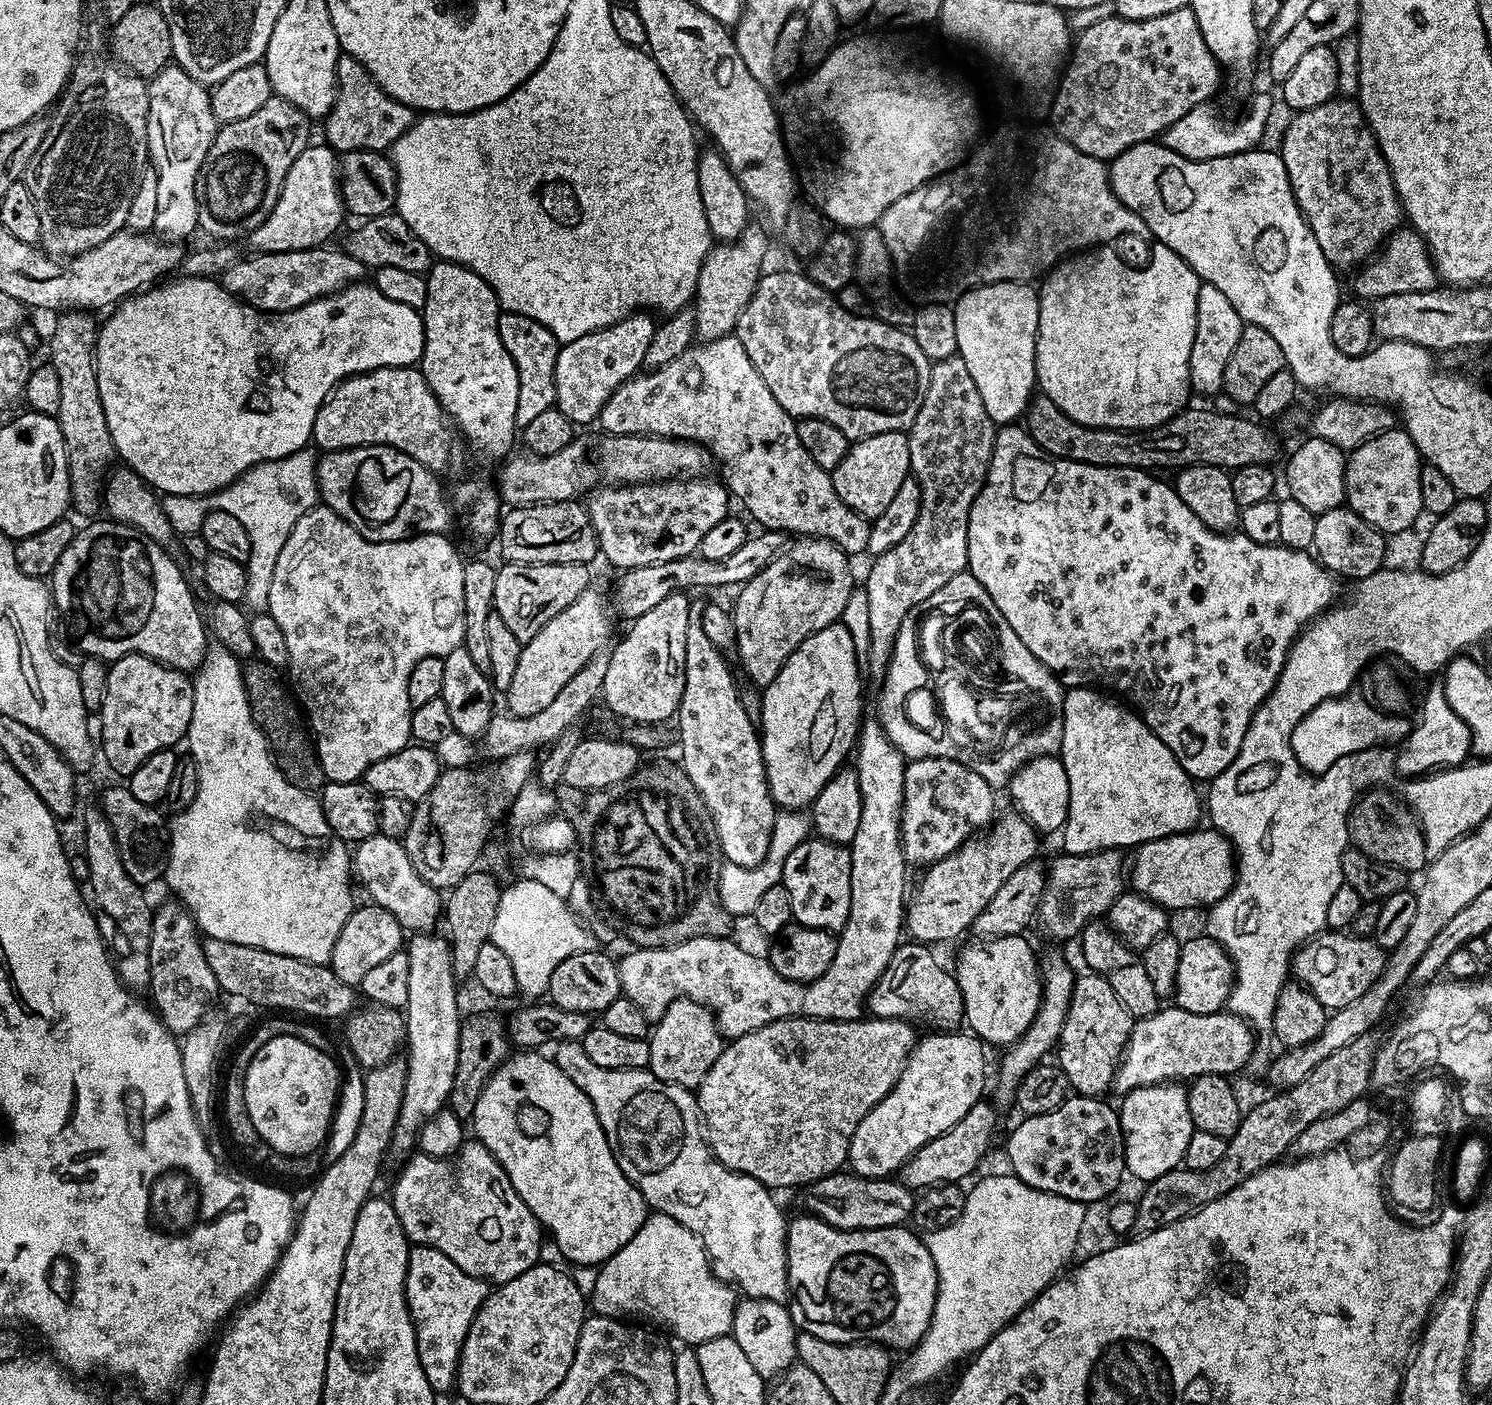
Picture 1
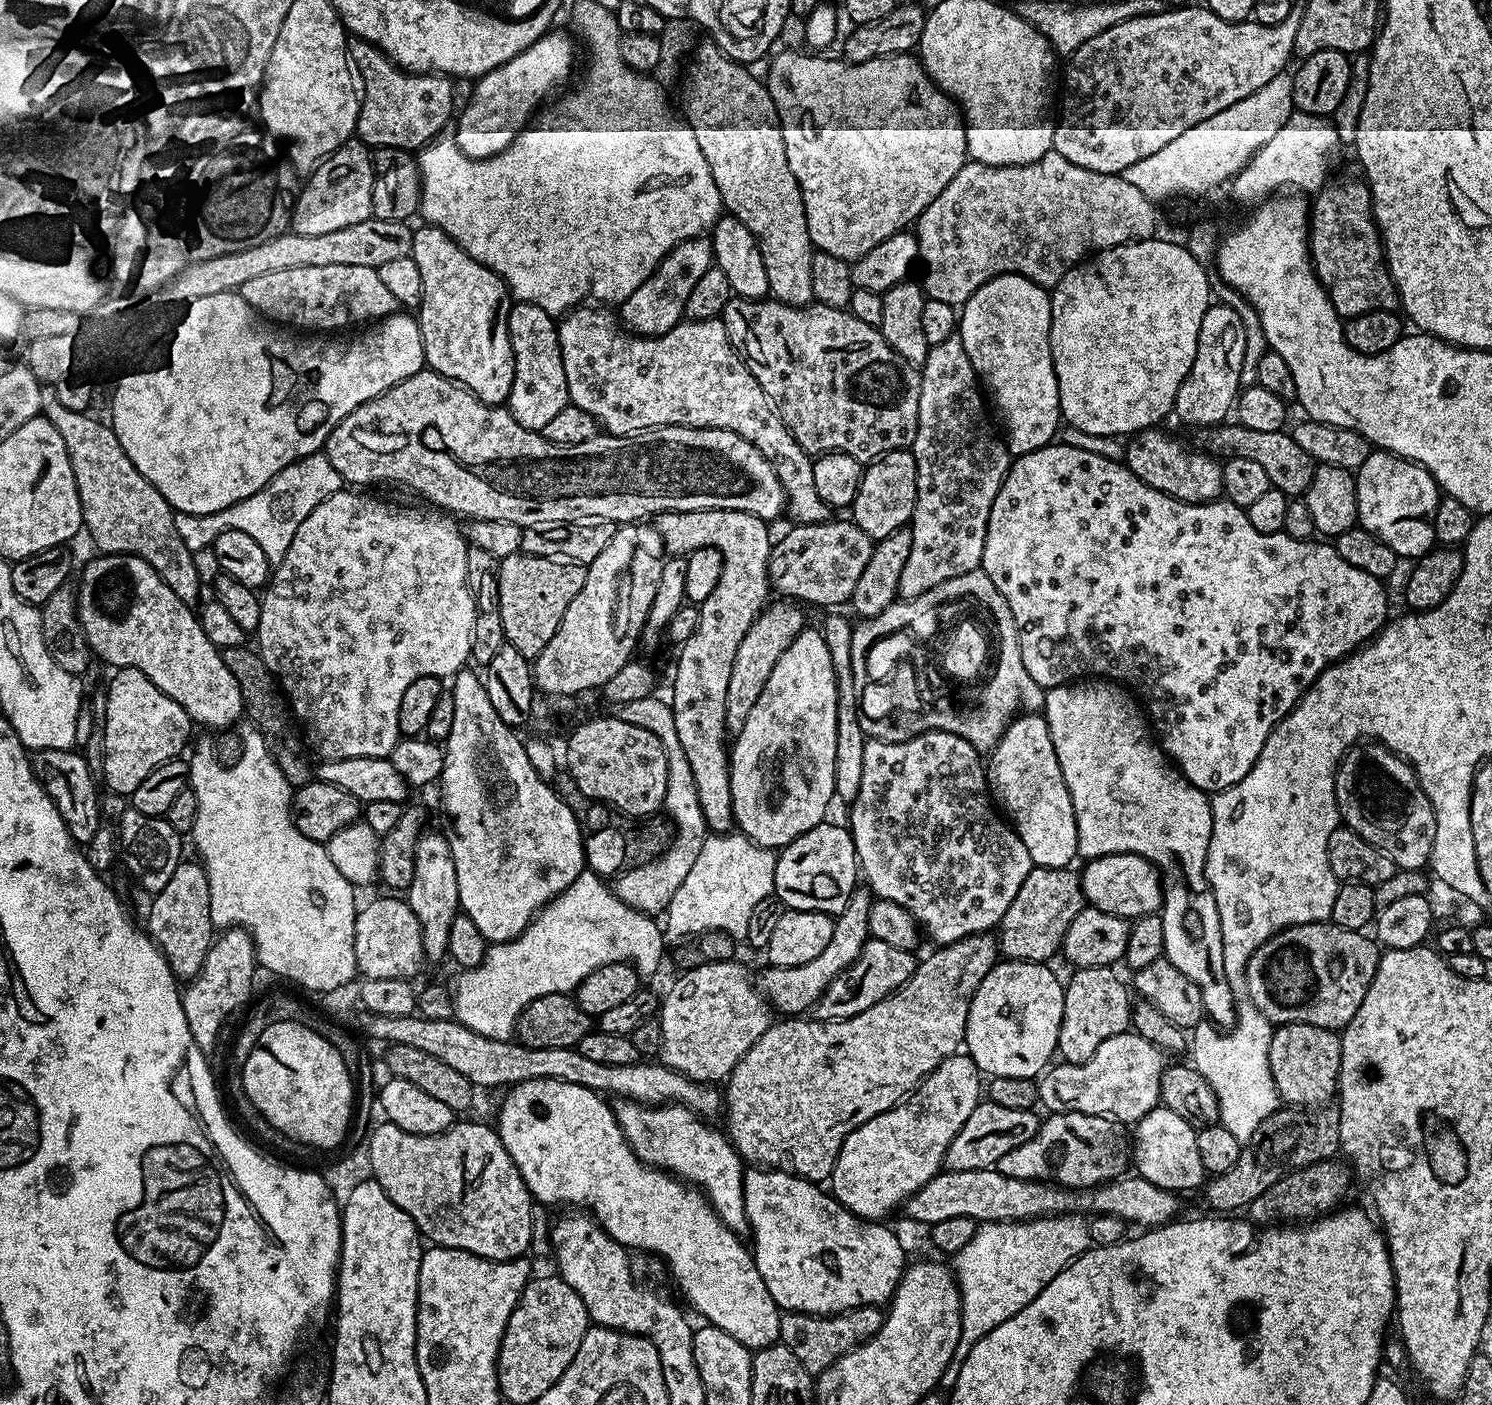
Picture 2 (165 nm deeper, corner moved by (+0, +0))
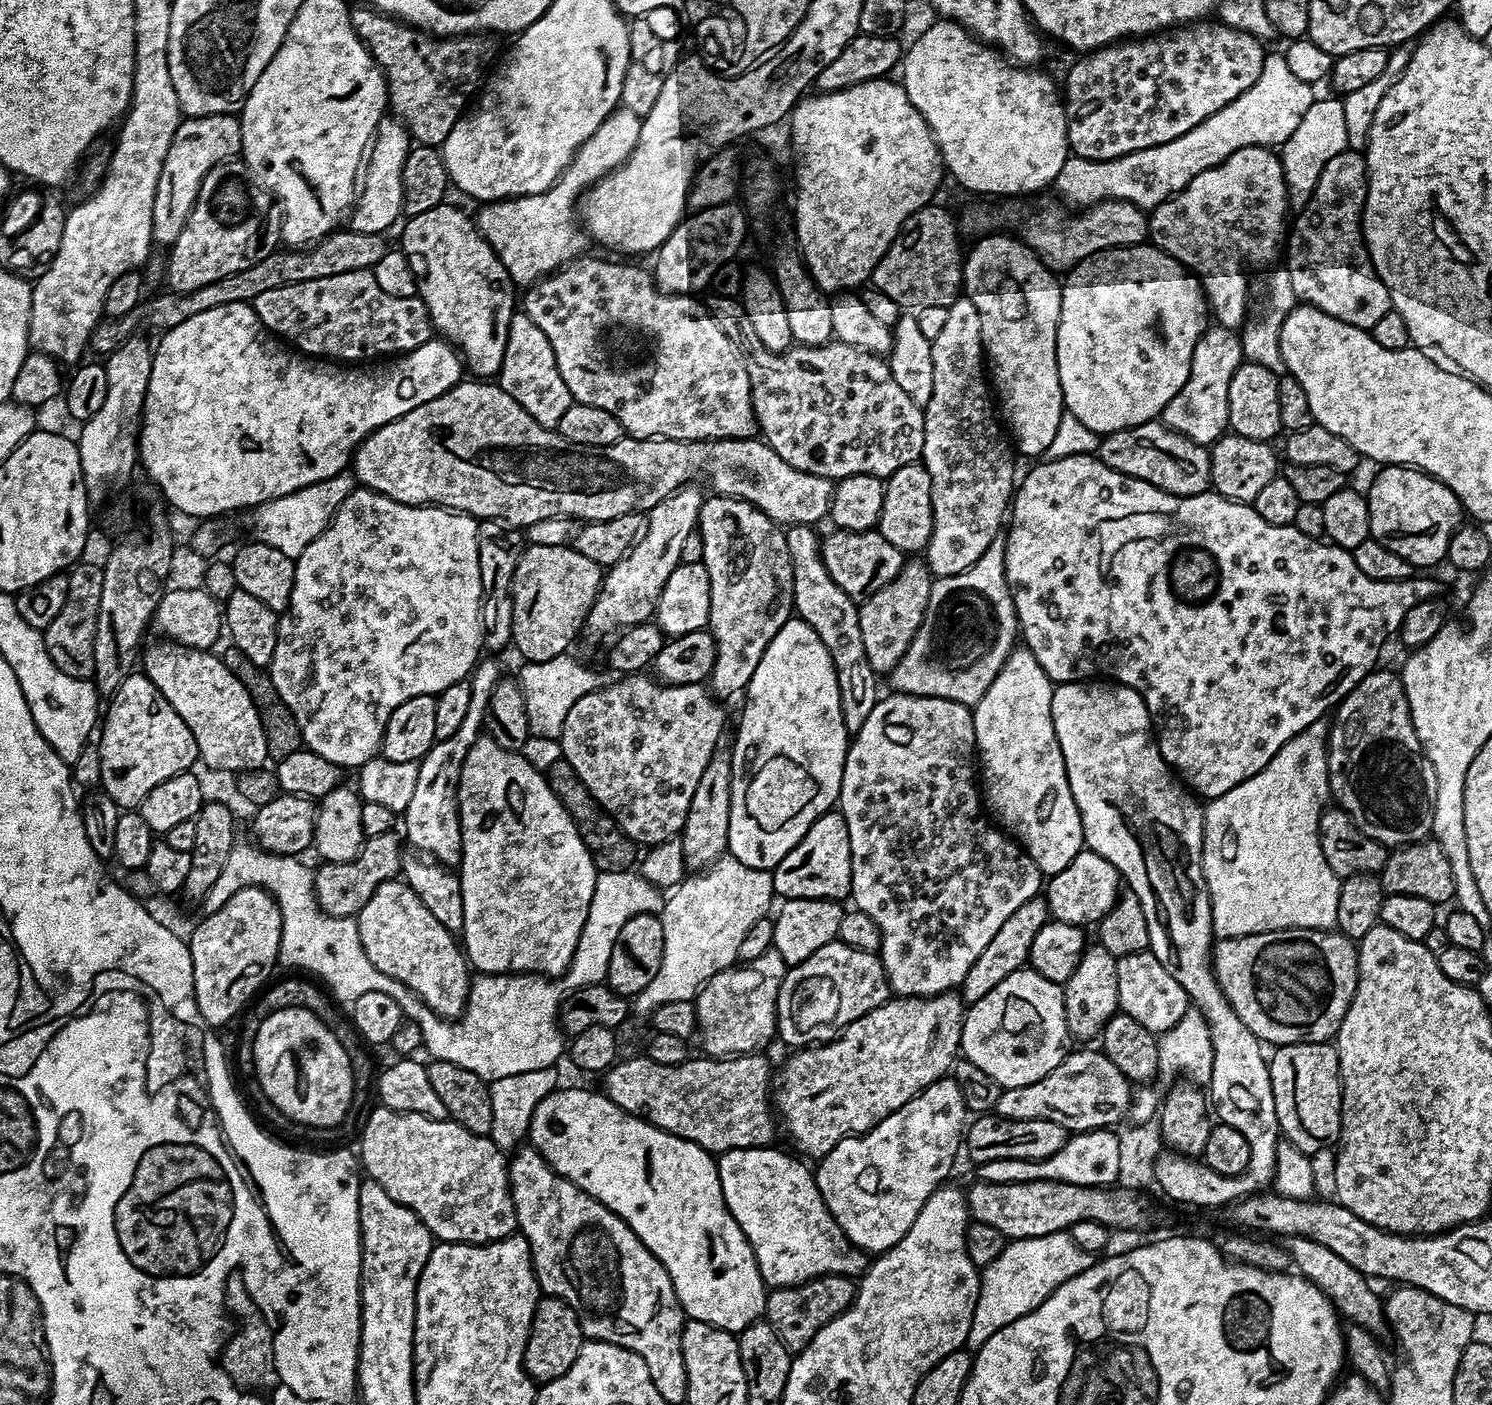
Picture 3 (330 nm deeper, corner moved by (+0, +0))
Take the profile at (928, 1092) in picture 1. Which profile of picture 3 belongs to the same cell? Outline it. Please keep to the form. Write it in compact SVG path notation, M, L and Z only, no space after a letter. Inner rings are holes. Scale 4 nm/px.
M951 1078L936 1080L930 1086L922 1089L917 1096L910 1098L910 1102L906 1102L906 1106L902 1106L898 1110L894 1110L894 1114L890 1114L886 1118L882 1118L882 1122L875 1124L869 1132L847 1136L846 1139L840 1140L834 1146L834 1150L830 1150L825 1156L819 1157L818 1163L815 1165L814 1175L816 1177L816 1185L822 1194L822 1198L826 1202L826 1206L830 1210L830 1214L834 1218L834 1222L838 1222L838 1226L842 1226L842 1234L846 1234L846 1238L855 1248L860 1248L866 1254L879 1254L892 1248L900 1239L910 1230L910 1226L914 1226L914 1218L918 1218L918 1210L922 1210L922 1206L926 1206L926 1198L930 1198L930 1194L934 1194L934 1190L941 1187L945 1183L944 1180L952 1172L952 1163L956 1160L956 1155L962 1152L962 1137L966 1132L966 1109L964 1107L964 1099L962 1098L962 1090L958 1090L958 1082Z

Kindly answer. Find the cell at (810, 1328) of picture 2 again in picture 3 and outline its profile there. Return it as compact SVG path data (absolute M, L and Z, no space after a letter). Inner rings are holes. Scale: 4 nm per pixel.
M818 1276L805 1284L795 1284L789 1288L773 1288L764 1302L764 1316L769 1326L778 1334L786 1350L793 1354L801 1352L807 1344L829 1324L838 1314L842 1314L856 1296L857 1281L850 1276Z

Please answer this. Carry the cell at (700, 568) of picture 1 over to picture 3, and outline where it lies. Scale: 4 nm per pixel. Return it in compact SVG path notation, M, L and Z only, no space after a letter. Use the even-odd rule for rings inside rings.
M832 530L827 537L823 537L820 545L820 557L834 582L842 586L842 590L851 600L863 602L872 596L882 586L896 577L898 570L904 565L905 553L898 551L878 530L871 532L842 532Z

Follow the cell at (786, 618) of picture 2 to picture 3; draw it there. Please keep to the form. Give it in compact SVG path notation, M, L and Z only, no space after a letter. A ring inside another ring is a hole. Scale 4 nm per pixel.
M721 746L706 762L706 770L702 770L702 778L698 778L694 798L690 798L690 810L686 810L684 831L678 837L688 870L708 868L719 856L728 852L731 785L732 753L727 747Z

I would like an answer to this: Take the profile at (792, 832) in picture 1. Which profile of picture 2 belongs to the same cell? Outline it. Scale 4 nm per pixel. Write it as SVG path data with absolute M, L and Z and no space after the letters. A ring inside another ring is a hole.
M743 833L708 835L690 874L669 900L667 935L695 938L703 932L724 932L737 942L743 941L754 906L776 891L776 858L777 853L773 849L754 843Z

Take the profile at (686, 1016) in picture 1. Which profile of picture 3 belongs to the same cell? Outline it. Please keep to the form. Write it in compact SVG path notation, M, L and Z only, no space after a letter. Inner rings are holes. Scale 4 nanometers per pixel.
M774 950L762 954L753 960L737 963L731 968L722 970L710 978L710 982L700 989L695 998L696 1023L698 1025L698 1041L705 1048L707 1055L712 1058L726 1056L746 1056L759 1053L773 1039L777 1039L776 1003L778 990L782 986L784 976L788 973L789 965L785 964L782 954Z

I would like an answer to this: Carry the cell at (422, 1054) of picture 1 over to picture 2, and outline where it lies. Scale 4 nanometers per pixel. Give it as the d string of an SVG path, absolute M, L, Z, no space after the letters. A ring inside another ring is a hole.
M421 831L414 850L414 874L406 890L406 899L418 926L422 930L422 950L425 961L444 960L448 954L450 926L461 911L458 898L458 870L454 870L454 858L450 854L447 835L443 831Z

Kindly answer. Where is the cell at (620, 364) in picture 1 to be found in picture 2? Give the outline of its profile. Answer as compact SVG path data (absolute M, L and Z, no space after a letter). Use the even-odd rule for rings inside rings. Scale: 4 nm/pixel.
M701 234L674 246L674 250L654 269L650 278L646 278L646 282L642 282L642 286L638 286L630 298L618 305L618 316L623 327L637 336L666 334L685 319L686 302L694 291L694 285L713 264L712 242L707 235Z

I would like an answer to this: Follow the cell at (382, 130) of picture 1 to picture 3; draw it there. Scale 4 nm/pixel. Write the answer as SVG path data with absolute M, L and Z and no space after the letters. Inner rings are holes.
M367 6L353 7L350 22L384 71L391 115L408 127L408 134L417 145L443 145L446 134L454 130L454 122L464 115L486 73L493 67L498 56L497 37L465 34L441 38Z

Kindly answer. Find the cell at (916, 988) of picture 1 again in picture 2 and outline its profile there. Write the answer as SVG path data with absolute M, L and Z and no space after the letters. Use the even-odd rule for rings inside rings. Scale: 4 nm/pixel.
M869 938L864 944L862 954L826 986L814 1009L815 1019L845 1020L854 1018L854 1014L862 1014L870 1010L878 1002L882 1002L891 992L896 992L914 974L918 960L912 952L902 950L898 946L890 946L887 942L878 942Z

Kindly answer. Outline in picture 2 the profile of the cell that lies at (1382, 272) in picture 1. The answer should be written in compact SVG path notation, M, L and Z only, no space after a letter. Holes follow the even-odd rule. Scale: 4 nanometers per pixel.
M1329 179L1315 193L1310 204L1308 251L1312 269L1316 271L1316 277L1326 290L1334 310L1342 318L1374 310L1396 312L1400 303L1396 284L1388 273L1388 262L1384 259L1384 244L1372 212L1372 201L1368 198L1360 200L1362 184L1357 180Z

